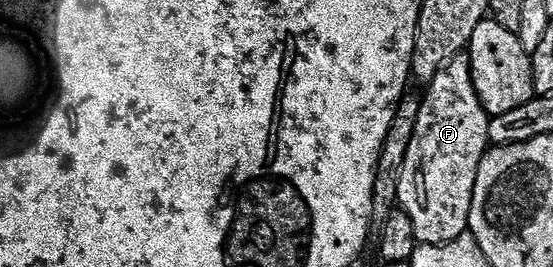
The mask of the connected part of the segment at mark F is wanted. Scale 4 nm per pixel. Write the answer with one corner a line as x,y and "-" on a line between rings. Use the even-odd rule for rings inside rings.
458,55
452,60
447,60
444,65
434,74
432,80
427,81
425,92
420,96
420,105
418,106
418,118
414,118
414,134
410,134
410,146
406,146
406,158
402,162
402,170
398,178
398,194
396,203
414,222
414,234
417,241
421,244
445,244
454,238
465,235
468,227
468,215
470,214
470,198
474,190
474,174
478,170
478,162
484,157
486,149
489,147
488,142
488,111
478,102
478,94
472,85
470,70
468,69
467,59
463,55

